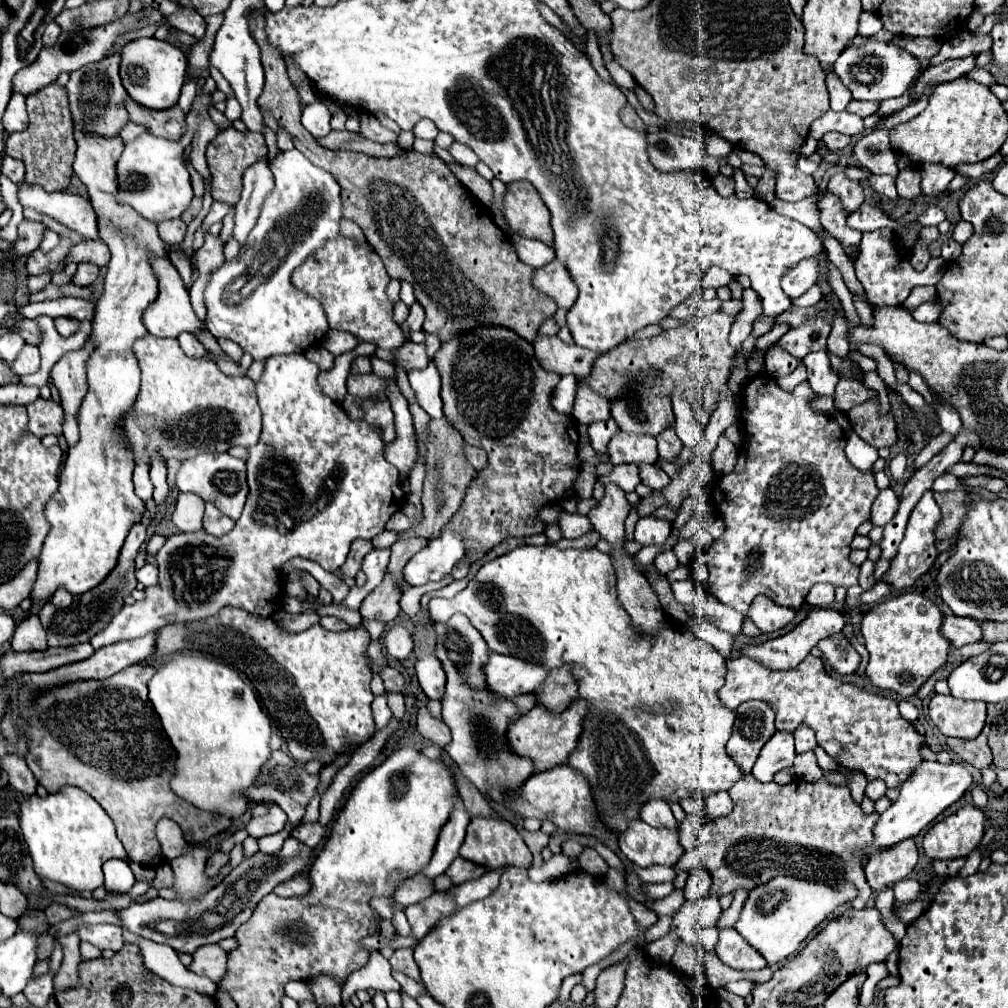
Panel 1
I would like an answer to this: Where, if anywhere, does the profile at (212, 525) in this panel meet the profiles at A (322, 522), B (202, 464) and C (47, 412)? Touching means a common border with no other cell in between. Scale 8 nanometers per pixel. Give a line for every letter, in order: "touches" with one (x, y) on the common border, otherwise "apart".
A: touches (220, 535)
B: touches (220, 510)
C: apart

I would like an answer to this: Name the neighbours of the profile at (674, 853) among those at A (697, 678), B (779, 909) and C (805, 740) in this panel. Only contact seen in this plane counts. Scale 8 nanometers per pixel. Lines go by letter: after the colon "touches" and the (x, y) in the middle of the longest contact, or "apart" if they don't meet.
A: touches (628, 823)
B: apart
C: apart

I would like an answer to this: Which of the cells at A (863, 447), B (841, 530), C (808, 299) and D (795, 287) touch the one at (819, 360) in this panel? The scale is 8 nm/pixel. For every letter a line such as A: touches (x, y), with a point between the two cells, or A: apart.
A: apart
B: touches (811, 387)
C: apart
D: apart

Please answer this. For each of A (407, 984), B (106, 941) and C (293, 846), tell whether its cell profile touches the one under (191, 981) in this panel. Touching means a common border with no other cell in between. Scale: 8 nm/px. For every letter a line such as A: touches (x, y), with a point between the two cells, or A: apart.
A: apart
B: touches (122, 936)
C: touches (150, 939)

